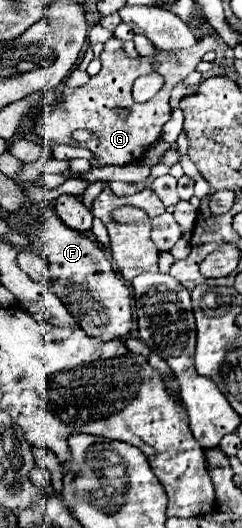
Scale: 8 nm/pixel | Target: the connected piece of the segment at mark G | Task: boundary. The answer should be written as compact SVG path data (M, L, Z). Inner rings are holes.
M206 35L202 39L198 39L190 49L182 49L176 53L160 53L154 59L148 57L140 57L140 59L130 59L124 51L122 51L122 43L112 37L106 41L104 51L100 55L102 61L102 69L98 75L90 77L90 81L84 87L64 87L60 101L44 115L40 115L38 123L36 123L36 133L48 143L68 143L68 145L78 145L70 139L72 131L76 129L88 129L92 131L92 139L84 143L86 149L90 149L94 155L98 157L100 163L97 166L106 165L127 165L142 159L142 155L152 147L152 143L156 143L162 135L162 125L170 119L170 93L176 85L182 83L182 79L192 73L198 63L202 61L202 55L206 51L214 51L216 49L216 39ZM150 71L158 71L164 77L164 85L162 91L156 93L156 97L152 97L146 103L136 103L132 99L132 83L136 77L146 75ZM116 107L126 107L130 109L130 115L126 119L118 119L118 115L114 113Z

